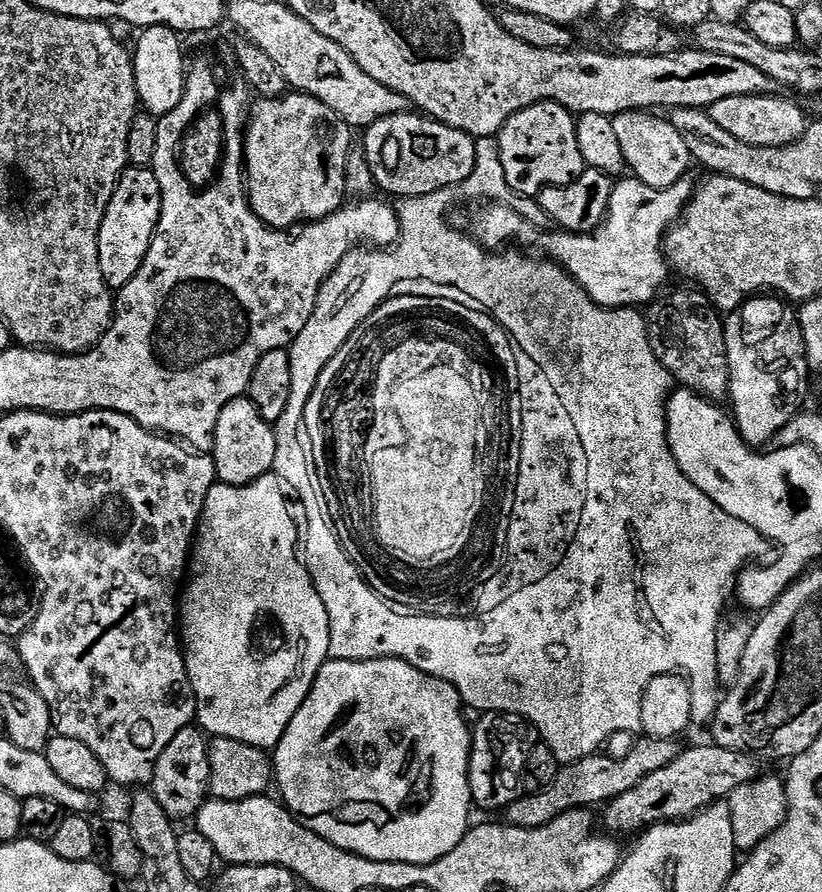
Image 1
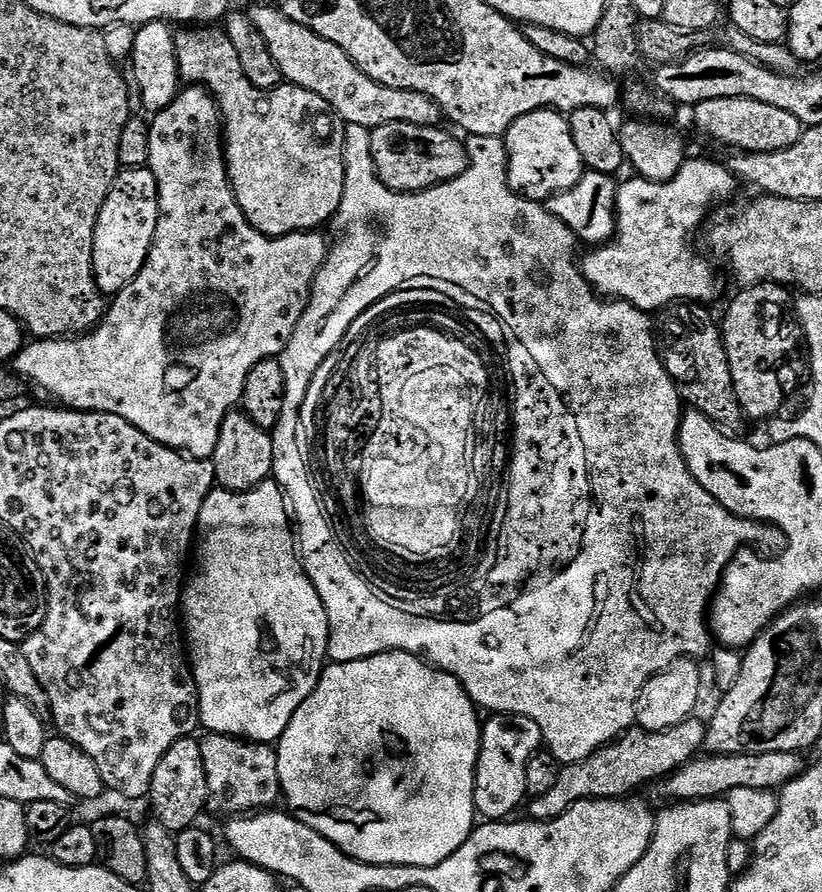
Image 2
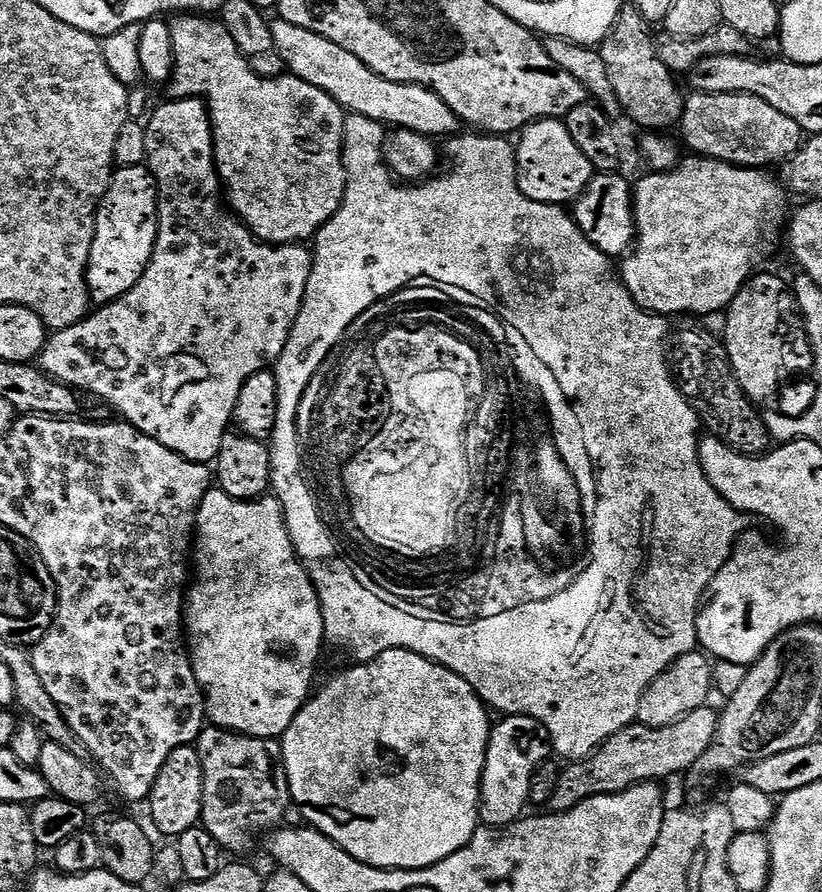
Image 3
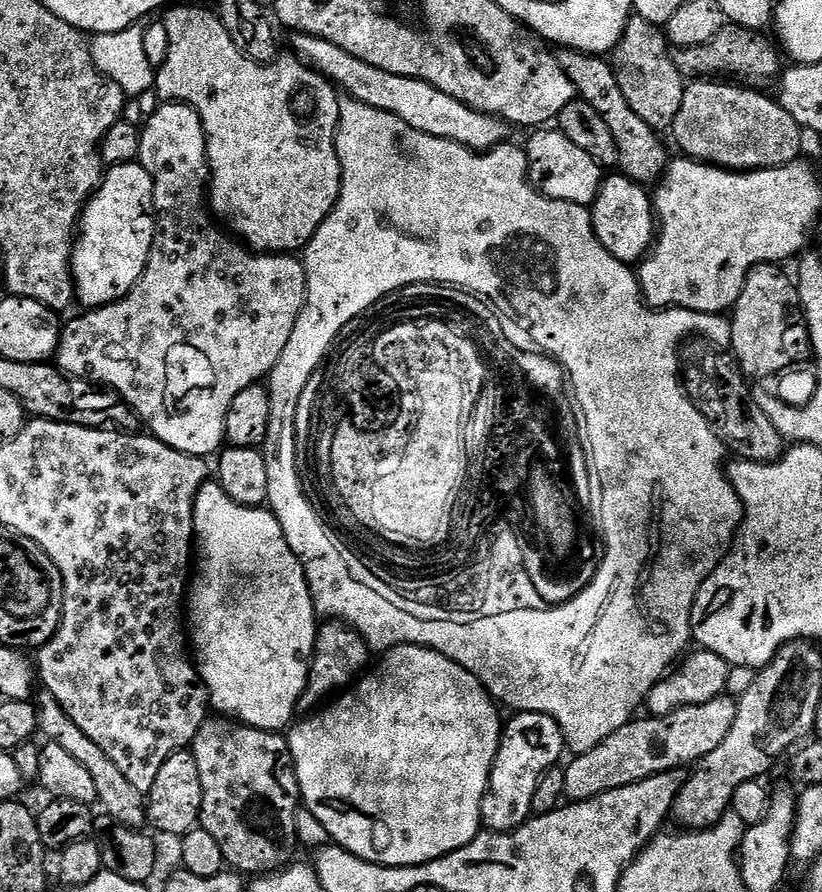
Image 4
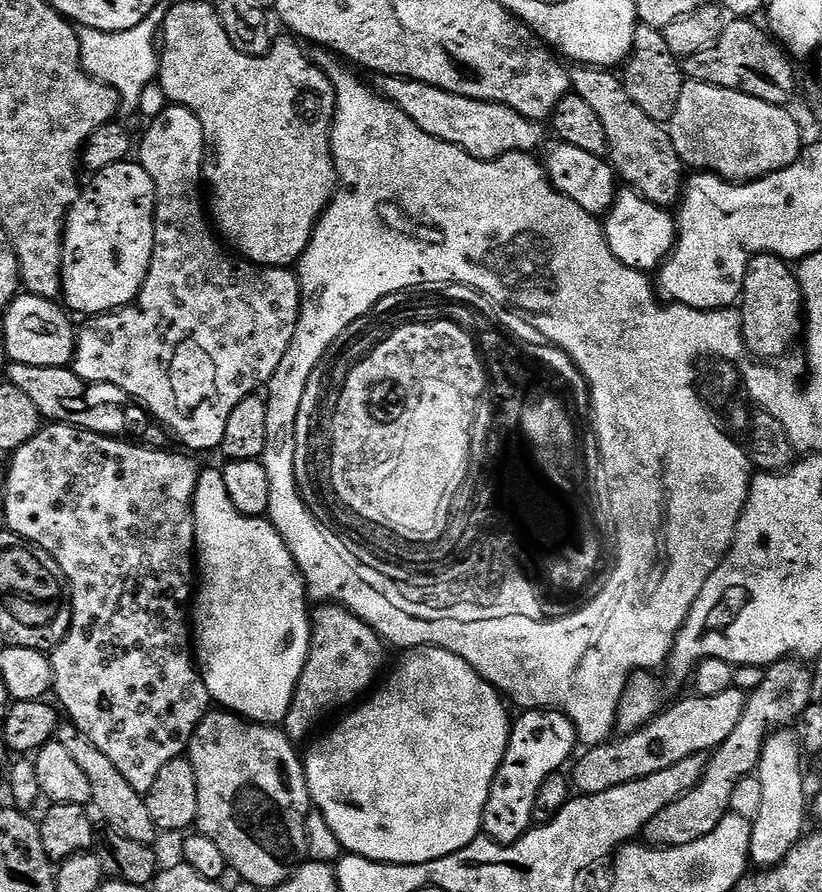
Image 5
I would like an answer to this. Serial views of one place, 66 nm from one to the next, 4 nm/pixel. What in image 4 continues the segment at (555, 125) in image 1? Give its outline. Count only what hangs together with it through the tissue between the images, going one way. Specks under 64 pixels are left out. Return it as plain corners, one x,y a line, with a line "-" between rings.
536,130
526,143
528,153
528,178
534,188
540,189
544,195
552,200
565,200
591,206
596,203
596,197
600,195
602,183
602,169
586,150
574,146
566,134
558,130

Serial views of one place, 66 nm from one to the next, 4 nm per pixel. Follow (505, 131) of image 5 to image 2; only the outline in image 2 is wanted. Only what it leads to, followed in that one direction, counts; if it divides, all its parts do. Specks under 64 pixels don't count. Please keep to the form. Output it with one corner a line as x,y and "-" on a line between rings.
279,7
251,9
250,15
262,38
266,38
266,46
270,46
270,54
274,62
278,62
285,81
314,90
318,98
326,98
345,125
377,130
393,124
435,128
441,123
441,110
430,98
414,90
398,90
374,82
374,78
367,76
342,49
334,46
334,42
326,42
326,38
314,34
314,30
286,18

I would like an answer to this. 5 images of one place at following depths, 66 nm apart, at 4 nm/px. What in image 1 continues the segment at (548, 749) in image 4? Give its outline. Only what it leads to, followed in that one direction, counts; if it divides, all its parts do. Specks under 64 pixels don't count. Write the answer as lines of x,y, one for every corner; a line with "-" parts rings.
484,714
479,717
480,721
472,728
472,753
468,763
468,781
472,791
472,803
477,809
497,808
503,810
515,802
517,796
522,792
522,781
524,779
524,757
526,755
526,744
516,740
520,732
516,729
517,721
512,718
497,719
495,715

